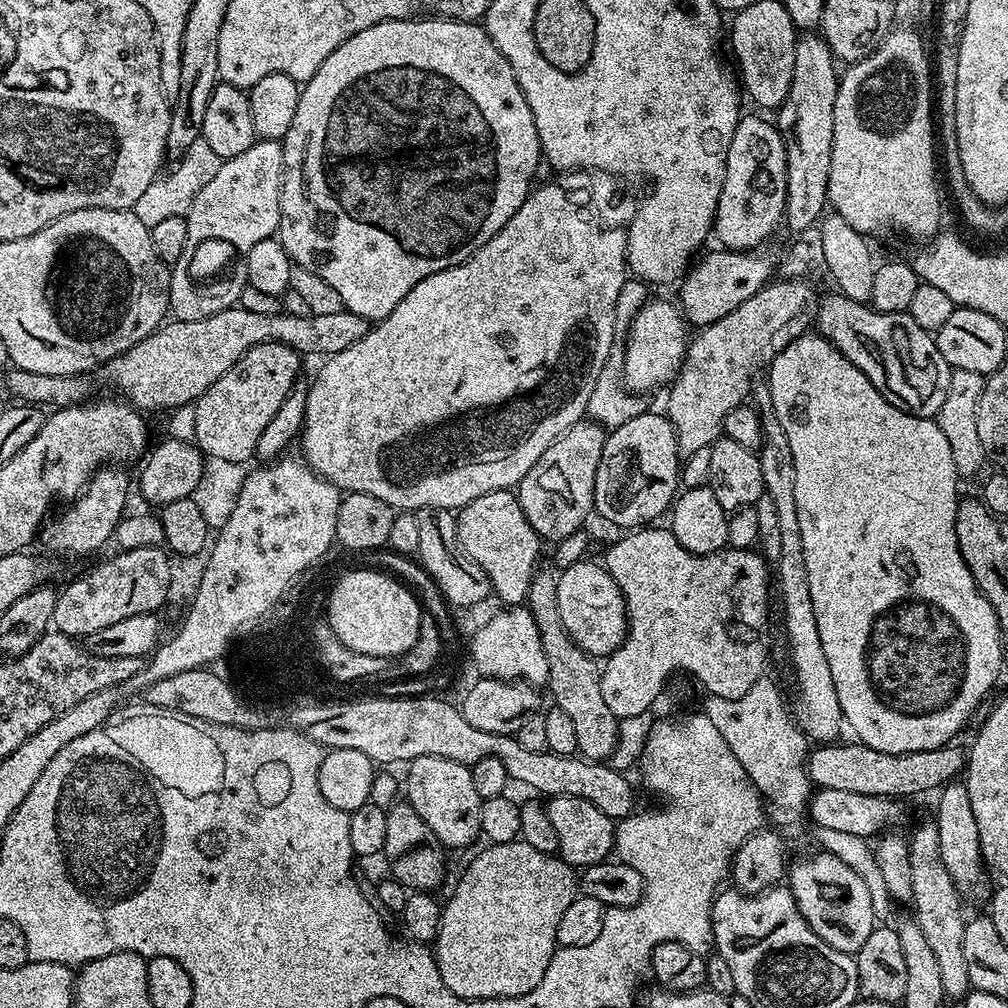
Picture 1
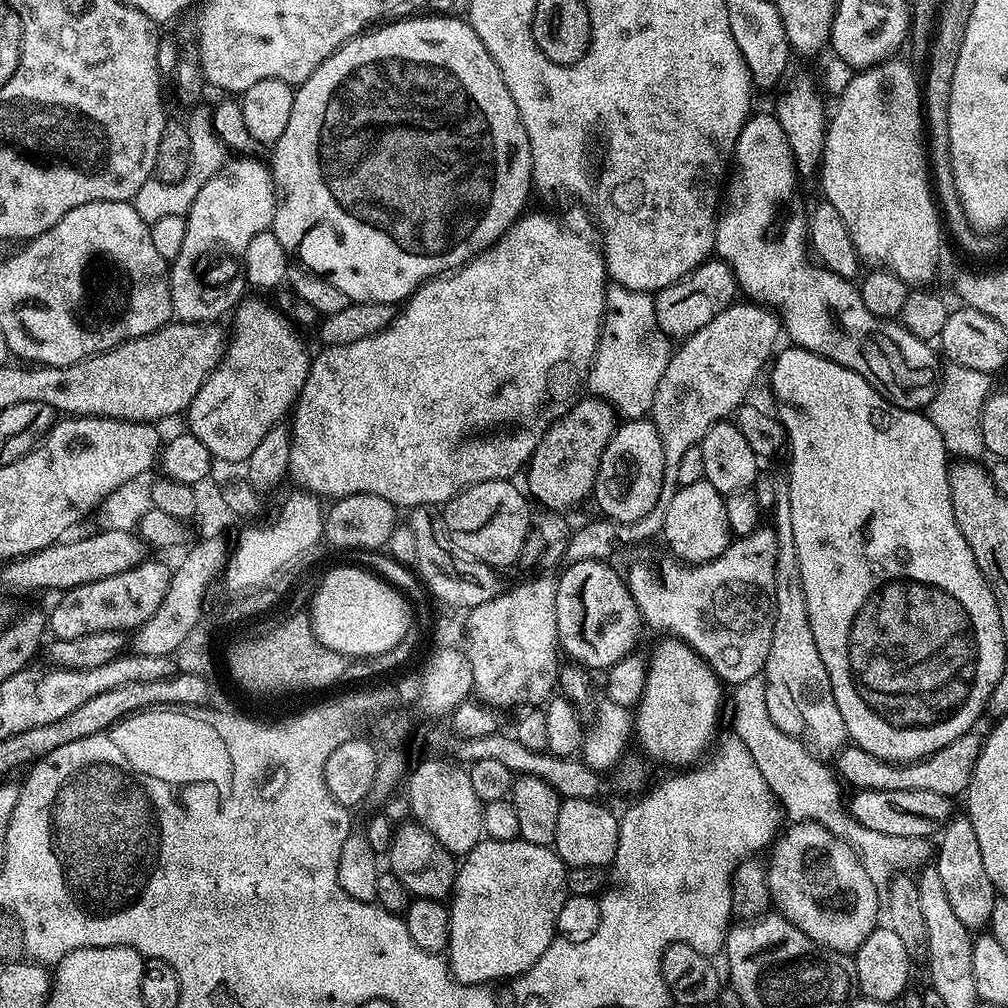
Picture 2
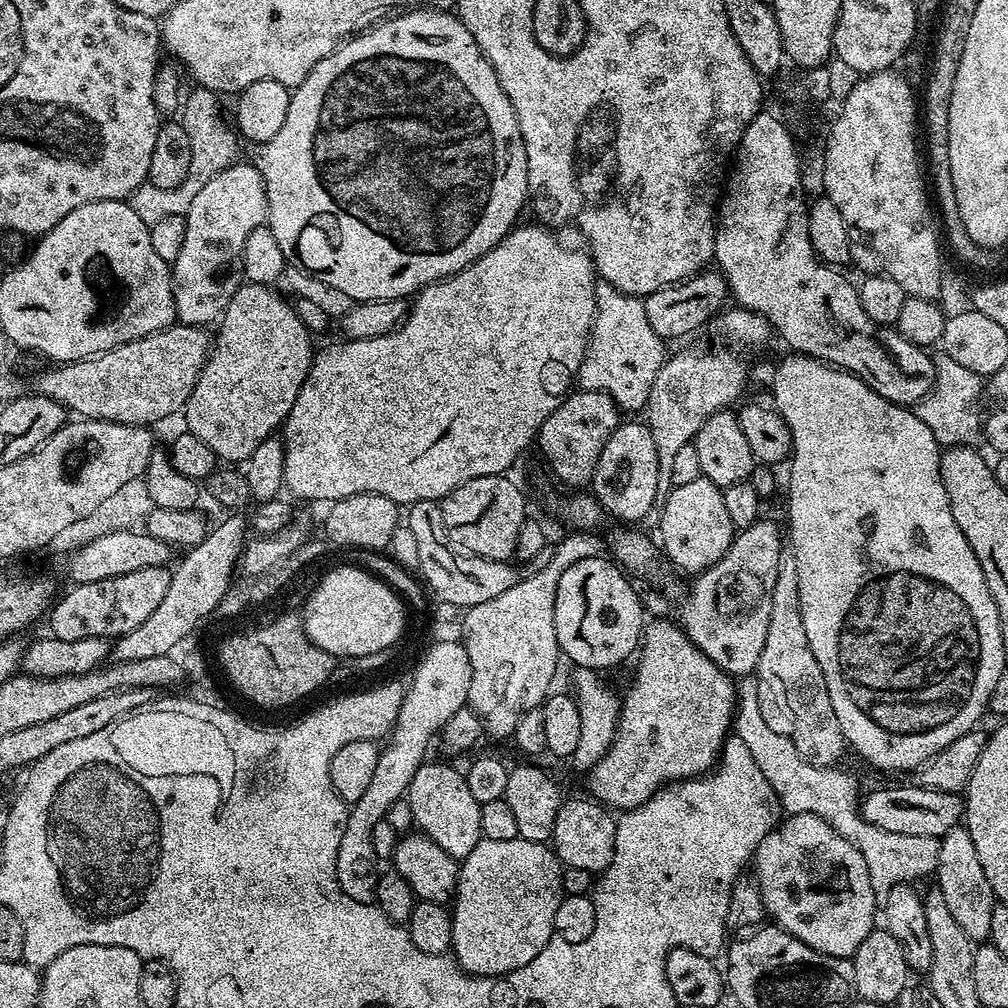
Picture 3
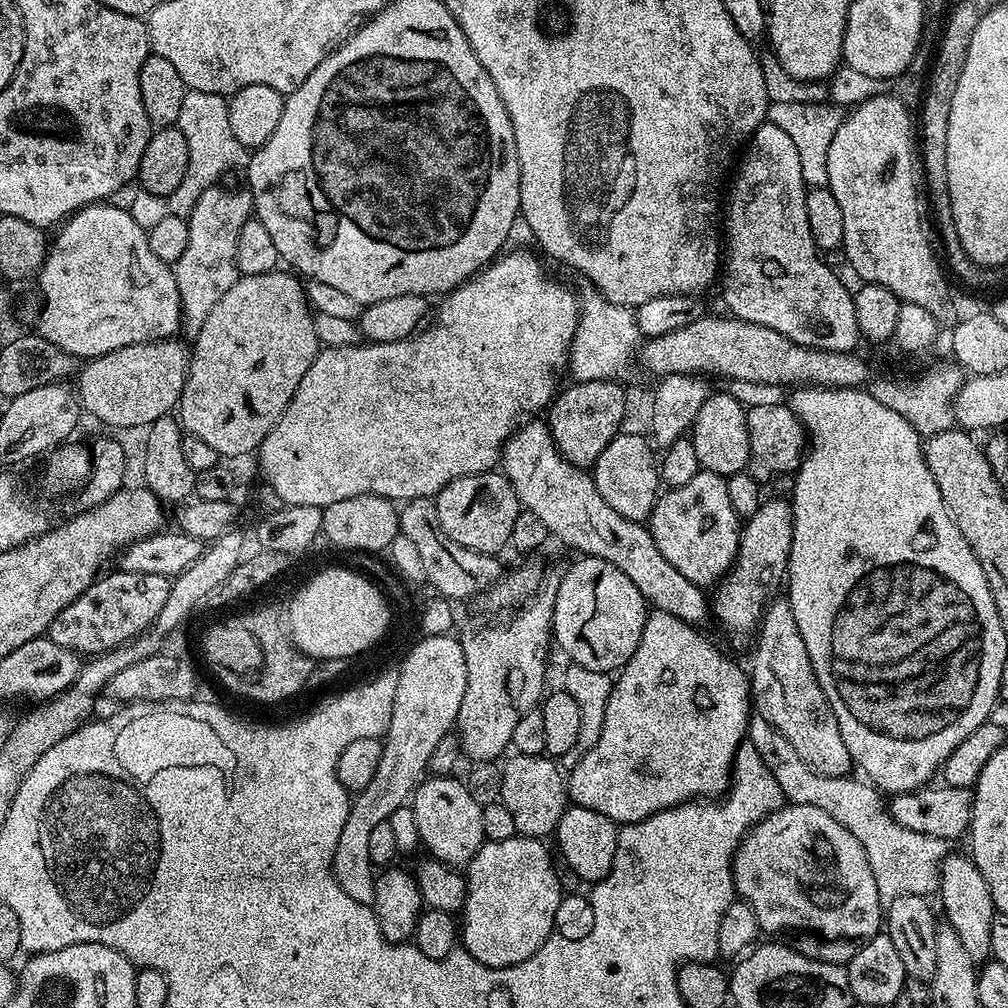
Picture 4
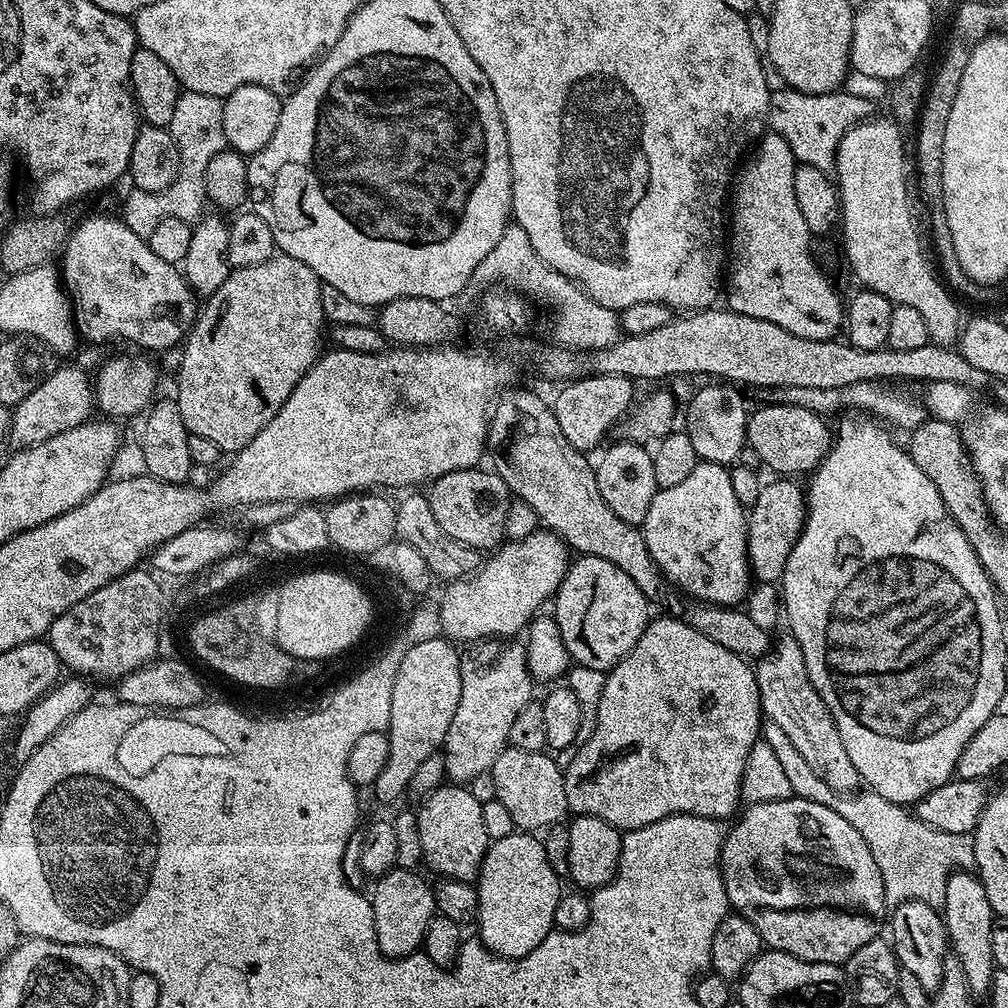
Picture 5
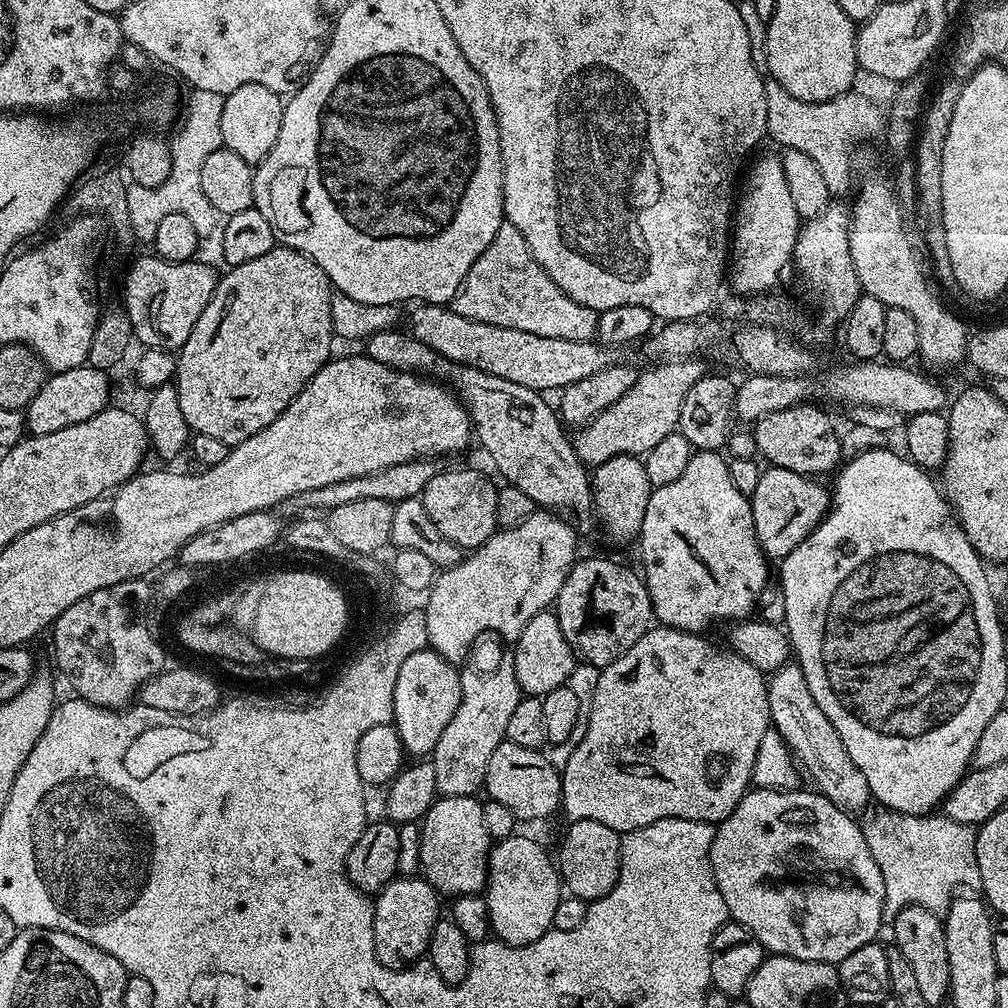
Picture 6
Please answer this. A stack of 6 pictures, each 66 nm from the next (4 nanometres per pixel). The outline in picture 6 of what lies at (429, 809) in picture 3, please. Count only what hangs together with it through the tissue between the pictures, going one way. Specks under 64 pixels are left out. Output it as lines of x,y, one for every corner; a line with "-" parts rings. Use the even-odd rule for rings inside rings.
440,796
430,806
420,824
420,872
441,897
475,896
485,891
488,858
492,855
494,841
486,830
483,809
483,803
476,796

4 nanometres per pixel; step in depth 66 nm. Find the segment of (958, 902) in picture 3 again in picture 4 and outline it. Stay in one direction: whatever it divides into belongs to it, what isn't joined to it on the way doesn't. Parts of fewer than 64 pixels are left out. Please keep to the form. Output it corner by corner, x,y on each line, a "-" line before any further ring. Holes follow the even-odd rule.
949,854
940,867
940,887
938,897
944,907
946,922
958,933
962,946
977,962
984,962
991,957
990,930
994,918
998,915
994,902
990,898
990,886
982,878
982,870
972,861
971,855
956,856

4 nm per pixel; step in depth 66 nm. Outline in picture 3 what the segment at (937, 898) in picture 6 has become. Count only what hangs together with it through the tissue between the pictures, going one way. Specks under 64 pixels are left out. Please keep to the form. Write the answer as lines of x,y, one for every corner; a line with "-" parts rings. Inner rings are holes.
744,678
739,681
734,709
734,732
735,735
742,738
742,742
746,742
746,747
750,749
754,762
758,762
758,770
762,770
762,774
766,774
766,782
770,782
770,786
774,786
774,794
778,794
781,809
785,813
801,816
809,812
822,818
827,824
834,826
834,830
838,830
838,834
842,834
842,838
850,841
860,851
862,858
866,858
866,870
870,874
870,882
874,886
877,901
883,902
886,894
890,894
890,890
894,890
894,886
912,884
917,882
916,880
922,879
923,876
931,877
935,873
940,849
939,839
935,836
890,834
890,830
882,830
878,826
866,822
866,818
860,812
862,792
856,789
854,777
839,772
841,769
836,766
819,768
806,762
806,758
802,758
802,754
798,754
794,742
789,736
774,734
774,730
770,730
770,726
766,726
766,718
762,718
762,706
758,704
758,686
755,679

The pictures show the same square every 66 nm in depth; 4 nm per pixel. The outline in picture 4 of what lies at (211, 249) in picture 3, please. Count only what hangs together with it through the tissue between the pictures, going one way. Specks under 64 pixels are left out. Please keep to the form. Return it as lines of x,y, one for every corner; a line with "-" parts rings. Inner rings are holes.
220,187
207,188
188,213
190,243
173,269
178,282
182,324
190,334
200,331
210,310
218,304
218,299
239,280
240,275
235,268
238,234
242,234
242,226
246,226
246,222
254,216
251,192
235,192
232,188

